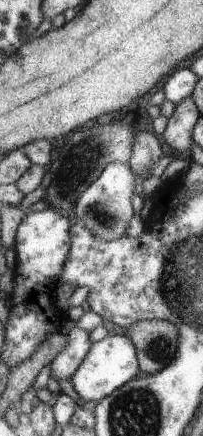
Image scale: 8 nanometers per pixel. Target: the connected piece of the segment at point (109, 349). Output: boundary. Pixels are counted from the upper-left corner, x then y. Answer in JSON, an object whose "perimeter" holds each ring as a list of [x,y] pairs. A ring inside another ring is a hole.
{"perimeter":[[[125,334],[115,336],[105,336],[98,342],[89,346],[87,354],[83,357],[77,370],[71,376],[71,386],[79,396],[80,401],[99,402],[105,396],[109,396],[115,388],[123,386],[139,372],[137,358],[135,356],[135,346]]]}

